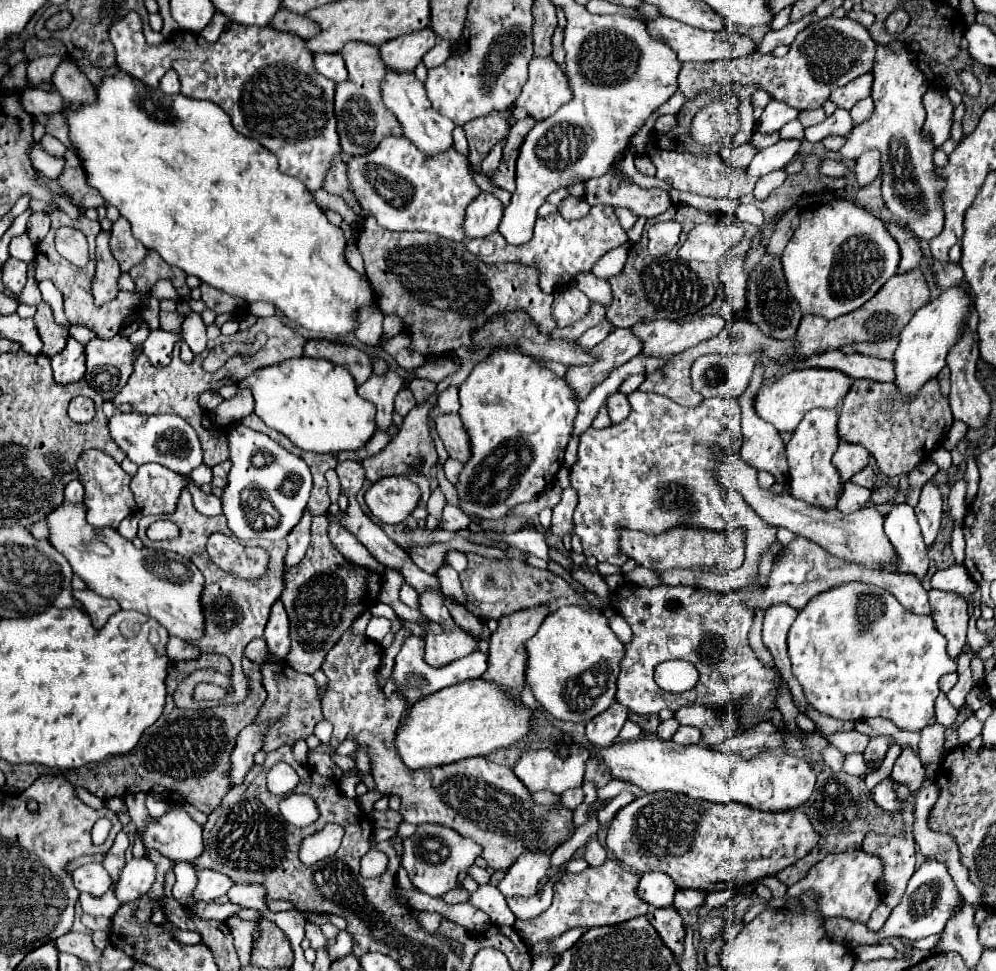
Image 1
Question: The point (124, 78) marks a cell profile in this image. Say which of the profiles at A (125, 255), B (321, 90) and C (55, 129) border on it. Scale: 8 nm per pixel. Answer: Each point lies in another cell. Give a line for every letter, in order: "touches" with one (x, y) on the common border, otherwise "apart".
A: touches (132, 232)
B: touches (248, 137)
C: touches (67, 129)

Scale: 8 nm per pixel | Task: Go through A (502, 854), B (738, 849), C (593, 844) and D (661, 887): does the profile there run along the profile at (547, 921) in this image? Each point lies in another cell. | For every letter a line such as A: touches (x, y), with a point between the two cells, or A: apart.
A: apart
B: touches (633, 870)
C: touches (599, 864)
D: touches (638, 893)

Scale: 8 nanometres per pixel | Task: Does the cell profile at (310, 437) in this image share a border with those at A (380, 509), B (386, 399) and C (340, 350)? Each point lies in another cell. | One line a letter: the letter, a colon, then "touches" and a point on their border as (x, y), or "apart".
A: apart
B: touches (372, 402)
C: touches (336, 364)

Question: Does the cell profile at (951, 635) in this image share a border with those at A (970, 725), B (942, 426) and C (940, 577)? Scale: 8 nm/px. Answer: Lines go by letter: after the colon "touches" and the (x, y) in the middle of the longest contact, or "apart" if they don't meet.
A: apart
B: apart
C: touches (953, 593)

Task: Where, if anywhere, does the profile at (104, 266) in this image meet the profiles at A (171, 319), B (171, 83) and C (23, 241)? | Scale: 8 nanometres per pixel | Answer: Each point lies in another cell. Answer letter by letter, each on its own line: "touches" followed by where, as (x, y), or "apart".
A: apart
B: apart
C: apart

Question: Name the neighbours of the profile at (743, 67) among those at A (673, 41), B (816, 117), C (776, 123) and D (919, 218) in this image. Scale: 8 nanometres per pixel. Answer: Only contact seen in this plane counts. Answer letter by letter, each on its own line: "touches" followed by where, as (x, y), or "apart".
A: touches (718, 60)
B: touches (811, 108)
C: touches (785, 103)
D: touches (873, 58)

